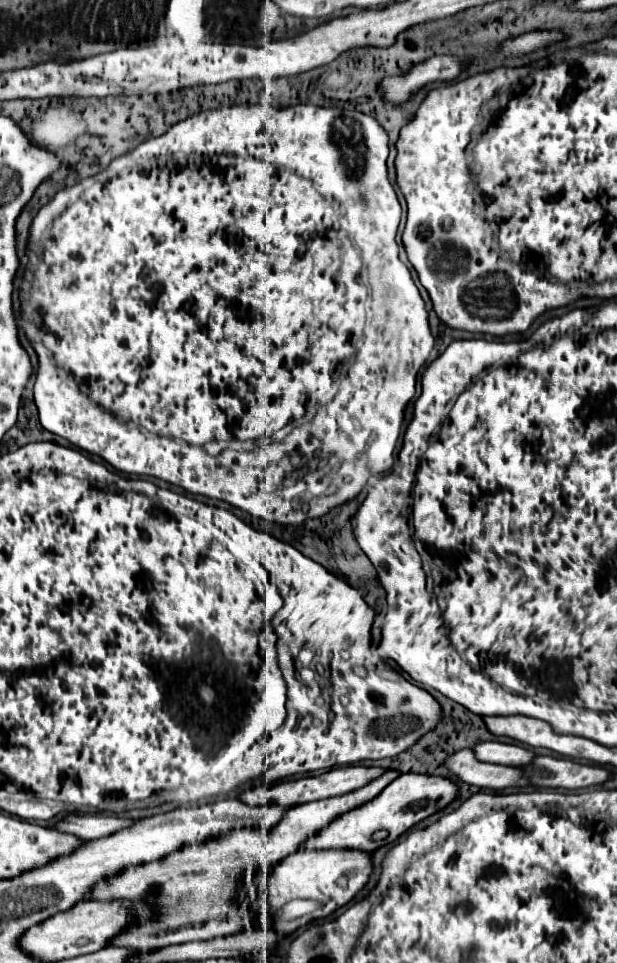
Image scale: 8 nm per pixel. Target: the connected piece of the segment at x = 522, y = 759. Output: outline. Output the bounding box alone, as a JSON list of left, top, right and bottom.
[473,742,535,766]

